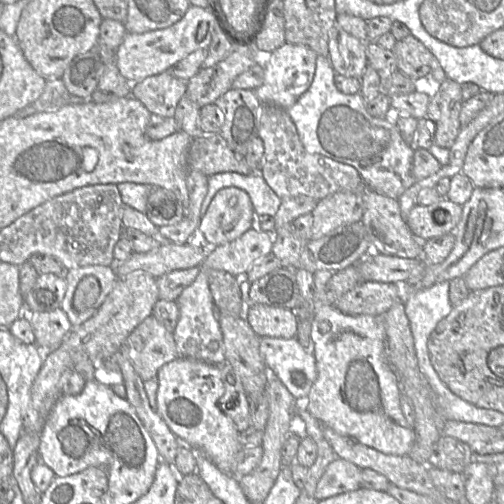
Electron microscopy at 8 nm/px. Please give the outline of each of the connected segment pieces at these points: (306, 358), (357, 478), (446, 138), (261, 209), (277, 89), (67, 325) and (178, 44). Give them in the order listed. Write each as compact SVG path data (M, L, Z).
M262 337L260 353L271 373L279 378L287 390L297 400L305 400L317 378L317 365L310 349L302 346L298 339Z
M337 458L325 469L319 479L315 498L317 501L360 489L362 469L355 464Z
M448 78L430 98L426 117L435 124L434 145L447 149L453 145L462 128L459 114L463 102L461 84Z
M222 172L208 177L208 191L202 202L201 217L206 213L214 195L222 188L237 187L250 197L256 215L277 213L282 199L271 189L259 173L243 175L236 172Z
M285 43L275 51L262 56L264 82L255 89L263 104L272 104L284 109L290 108L310 87L316 69L318 54L312 49L297 44Z
M59 307L48 312L29 313L35 344L43 353L56 350L73 328L67 314Z
M191 5L185 15L170 27L141 34L127 33L115 50L116 66L129 83L161 74L190 53L207 49L216 26L215 19L207 8Z

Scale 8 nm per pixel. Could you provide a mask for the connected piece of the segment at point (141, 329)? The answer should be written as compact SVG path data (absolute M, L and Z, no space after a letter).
M152 315L144 319L131 332L121 347L126 349L127 357L143 381L157 379L158 371L164 364L180 357L173 332L164 327Z

